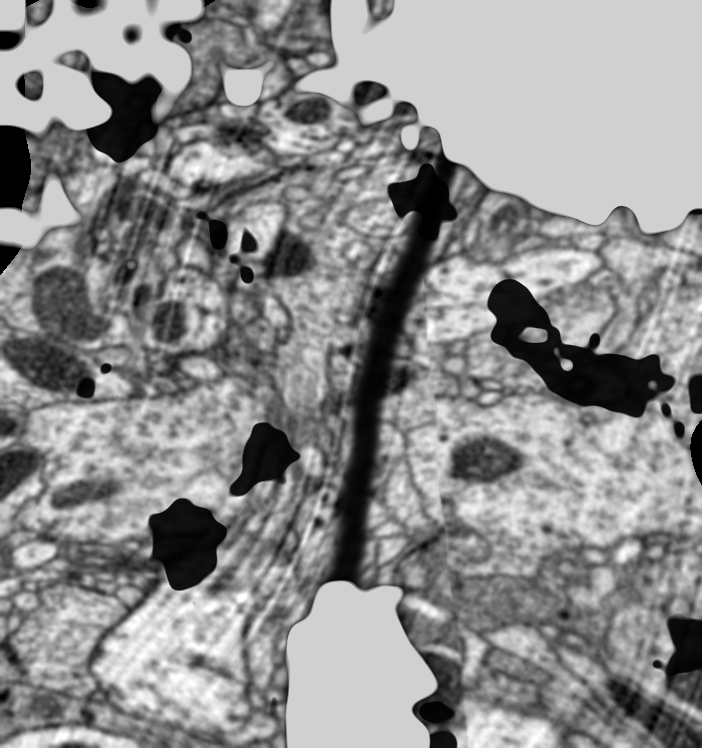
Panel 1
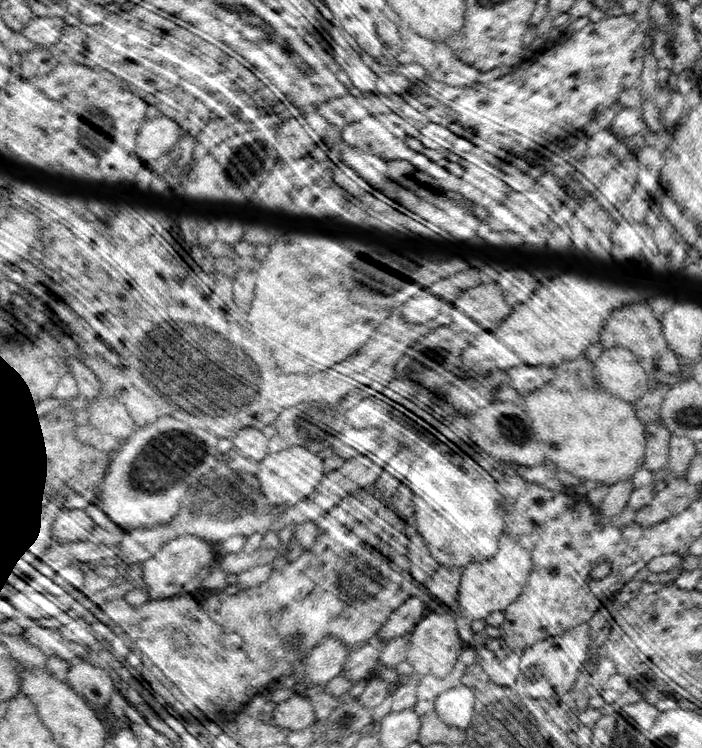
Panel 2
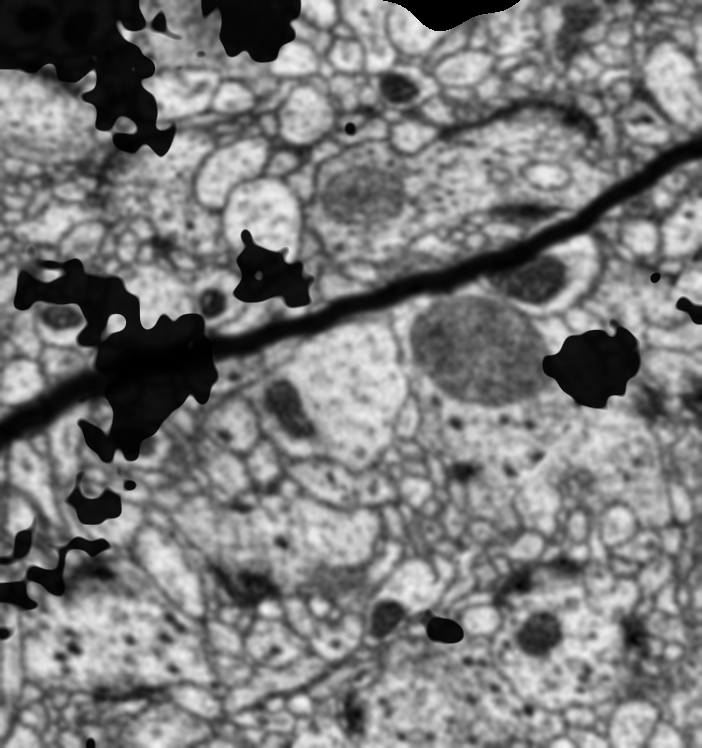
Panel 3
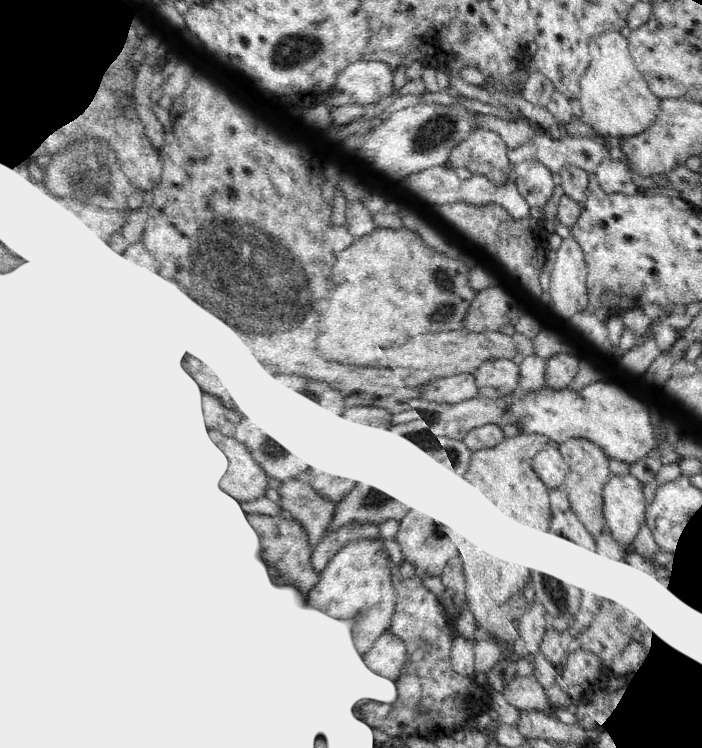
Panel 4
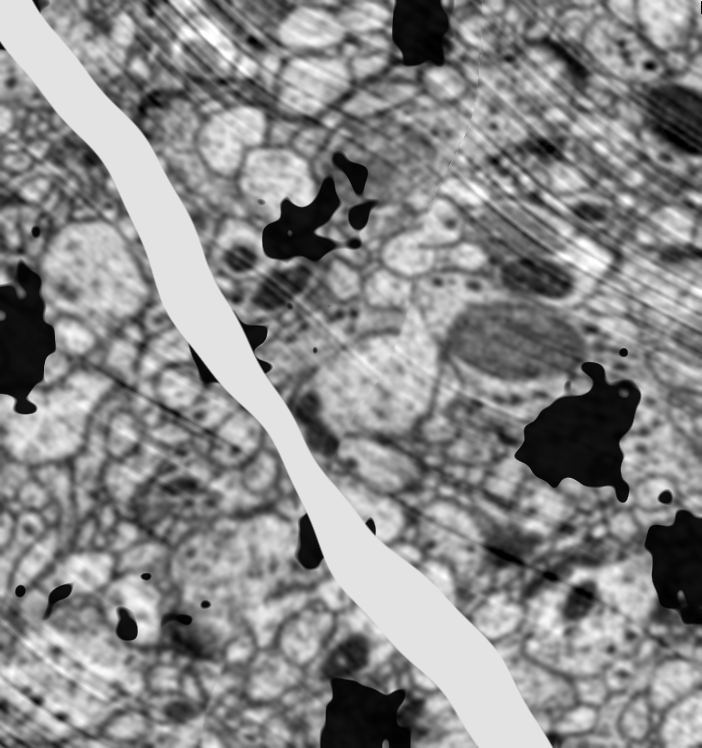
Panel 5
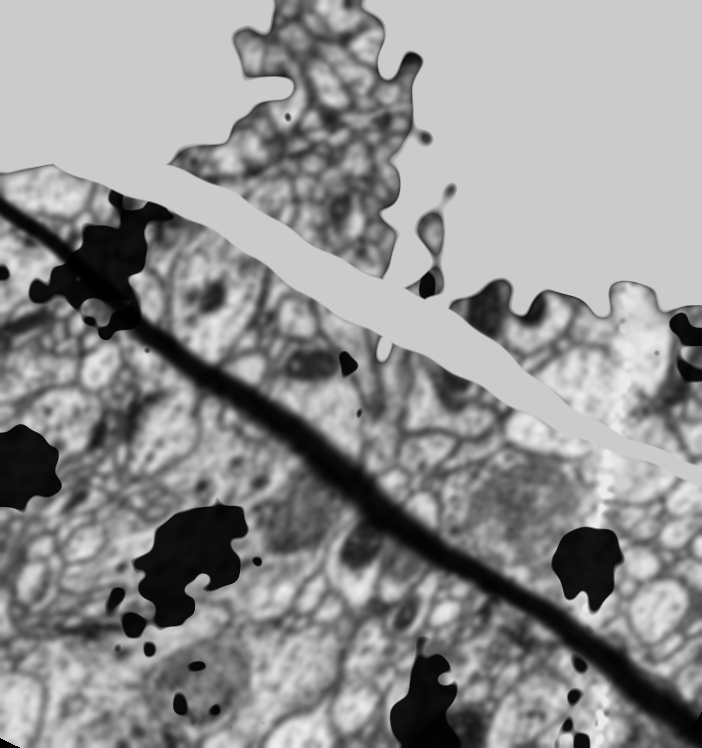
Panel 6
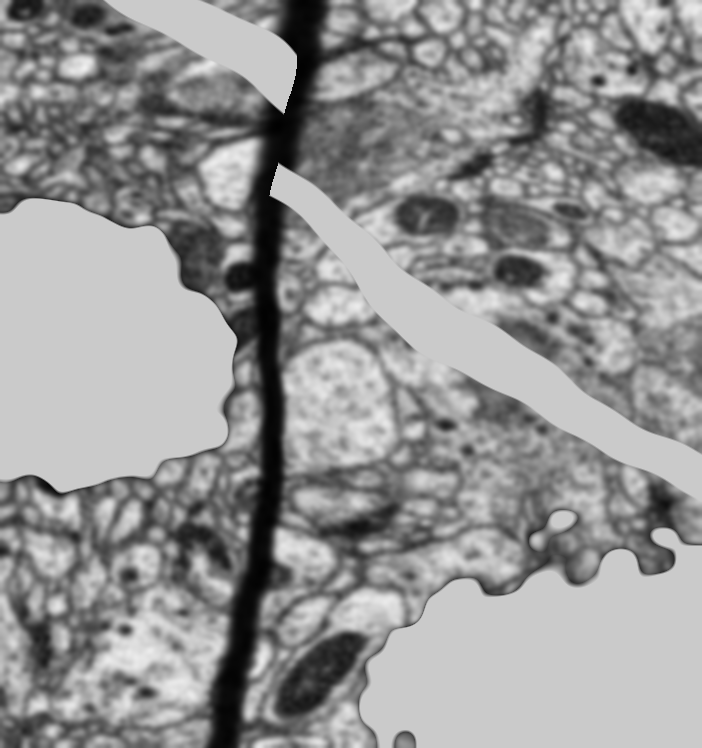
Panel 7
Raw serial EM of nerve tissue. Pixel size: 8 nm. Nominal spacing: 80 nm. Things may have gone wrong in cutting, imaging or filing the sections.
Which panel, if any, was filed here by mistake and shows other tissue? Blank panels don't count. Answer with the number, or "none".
1

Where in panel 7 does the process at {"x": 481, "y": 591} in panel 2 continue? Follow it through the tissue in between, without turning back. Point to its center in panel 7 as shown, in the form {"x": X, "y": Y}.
{"x": 233, "y": 170}

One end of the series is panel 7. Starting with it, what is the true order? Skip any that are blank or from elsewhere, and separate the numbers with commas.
7, 6, 5, 4, 3, 2

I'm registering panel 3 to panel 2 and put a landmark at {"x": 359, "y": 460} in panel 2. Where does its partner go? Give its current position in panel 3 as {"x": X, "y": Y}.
{"x": 359, "y": 280}

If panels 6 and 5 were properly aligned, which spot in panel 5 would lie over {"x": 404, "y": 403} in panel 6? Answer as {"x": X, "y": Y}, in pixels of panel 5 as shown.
{"x": 314, "y": 318}

